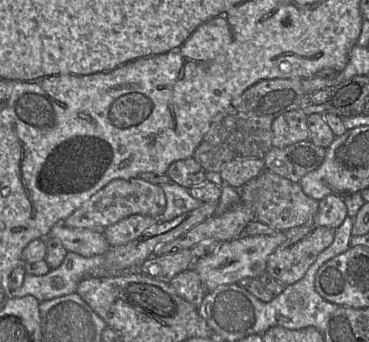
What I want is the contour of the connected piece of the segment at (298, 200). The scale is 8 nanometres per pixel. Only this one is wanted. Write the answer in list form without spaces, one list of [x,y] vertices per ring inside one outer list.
[[[264,170],[239,191],[241,202],[253,207],[255,219],[267,224],[277,232],[285,232],[312,223],[312,219],[318,211],[319,201],[305,194],[299,182],[293,182],[269,170]]]

